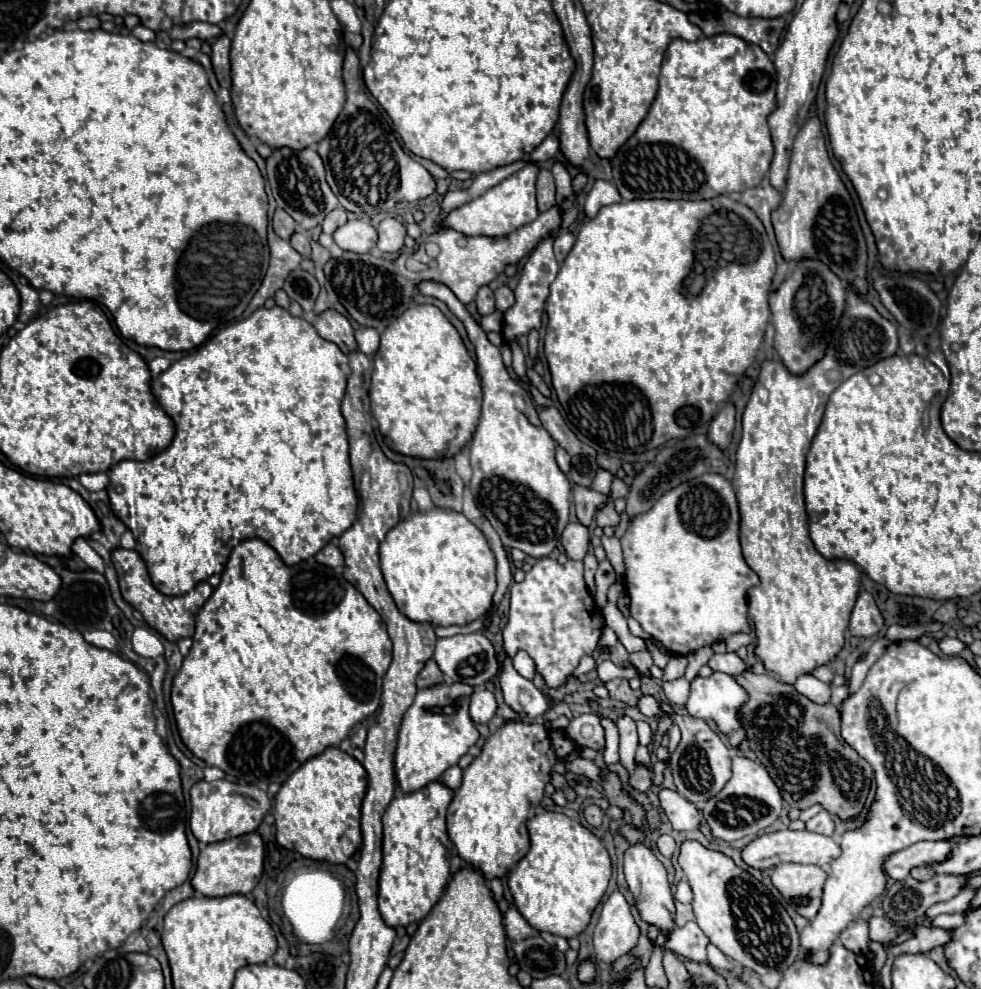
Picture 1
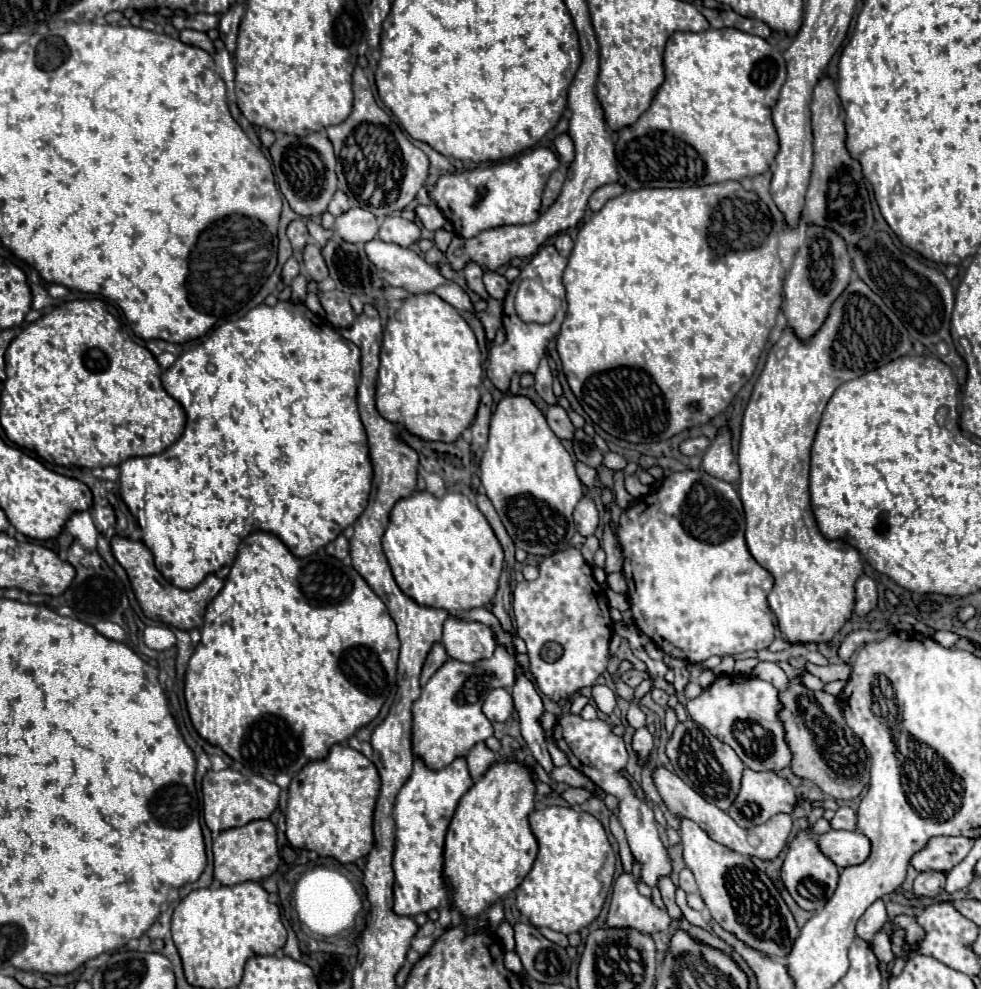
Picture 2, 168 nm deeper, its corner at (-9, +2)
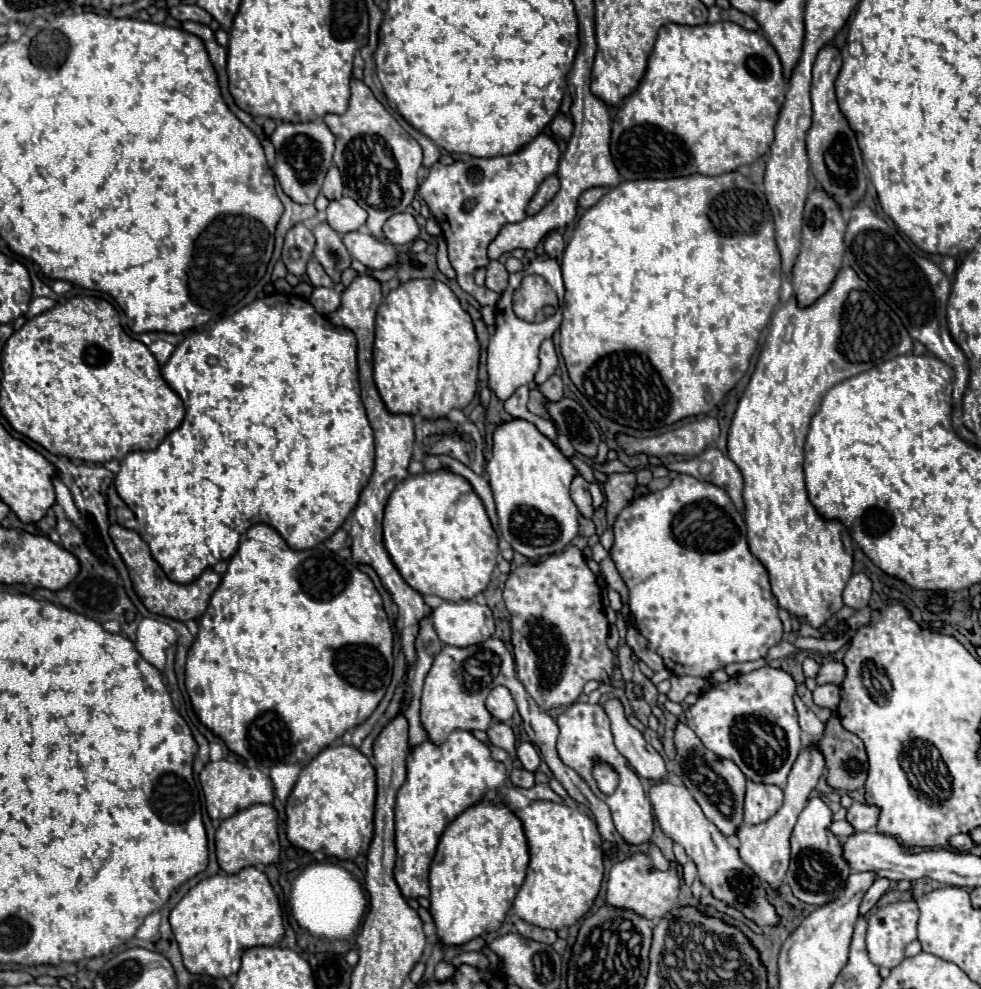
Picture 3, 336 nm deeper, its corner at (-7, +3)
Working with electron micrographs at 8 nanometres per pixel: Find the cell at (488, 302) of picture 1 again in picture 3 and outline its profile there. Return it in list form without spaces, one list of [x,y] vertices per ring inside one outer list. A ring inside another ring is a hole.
[[[494,260],[486,266],[486,286],[498,294],[502,294],[508,286],[508,272],[502,262]]]

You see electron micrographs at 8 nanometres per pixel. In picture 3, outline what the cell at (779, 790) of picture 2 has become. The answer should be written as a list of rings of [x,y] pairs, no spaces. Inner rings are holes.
[[[746,782],[744,798],[744,824],[760,824],[774,816],[782,806],[782,788],[774,784],[756,784]]]

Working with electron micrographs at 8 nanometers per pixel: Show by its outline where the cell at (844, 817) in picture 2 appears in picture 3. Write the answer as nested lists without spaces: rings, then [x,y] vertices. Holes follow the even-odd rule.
[[[854,802],[848,808],[846,820],[854,826],[854,830],[866,830],[866,832],[874,830],[876,828],[876,820],[878,820],[878,808]]]

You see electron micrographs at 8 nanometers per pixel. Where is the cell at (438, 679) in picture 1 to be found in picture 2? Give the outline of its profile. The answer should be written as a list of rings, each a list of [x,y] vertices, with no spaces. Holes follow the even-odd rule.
[[[434,643],[428,657],[426,657],[426,663],[424,663],[424,669],[422,669],[422,677],[420,679],[430,679],[440,667],[442,663],[448,659],[446,655],[446,649],[440,645],[440,643]]]

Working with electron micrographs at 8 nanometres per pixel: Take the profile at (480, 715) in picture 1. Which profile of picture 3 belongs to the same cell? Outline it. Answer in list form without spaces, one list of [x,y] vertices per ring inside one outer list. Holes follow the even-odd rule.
[[[496,686],[496,688],[488,694],[488,698],[486,698],[486,708],[488,708],[488,712],[490,712],[496,720],[500,720],[500,722],[510,720],[512,714],[516,712],[516,704],[514,704],[514,700],[512,700],[512,694],[510,694],[510,690],[504,688],[504,686]]]

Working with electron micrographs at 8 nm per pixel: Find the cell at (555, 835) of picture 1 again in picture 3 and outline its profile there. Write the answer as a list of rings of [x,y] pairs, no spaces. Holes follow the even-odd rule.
[[[546,800],[516,810],[516,816],[524,824],[530,848],[528,872],[514,898],[516,916],[550,930],[574,926],[592,908],[604,878],[602,836],[596,822],[578,810]]]

